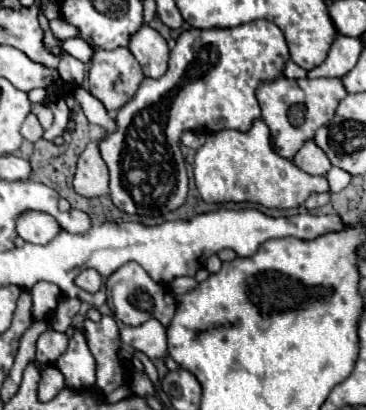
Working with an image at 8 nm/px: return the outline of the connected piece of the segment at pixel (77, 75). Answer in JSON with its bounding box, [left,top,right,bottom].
[57,54,87,86]

